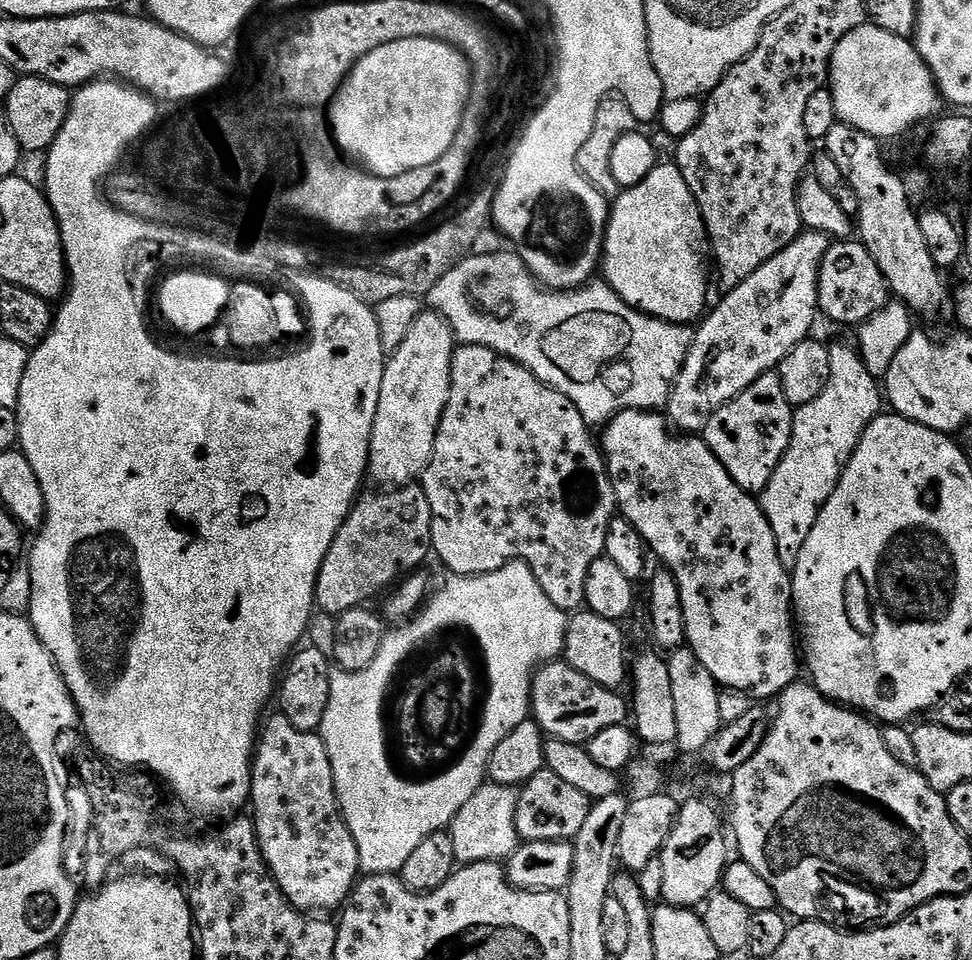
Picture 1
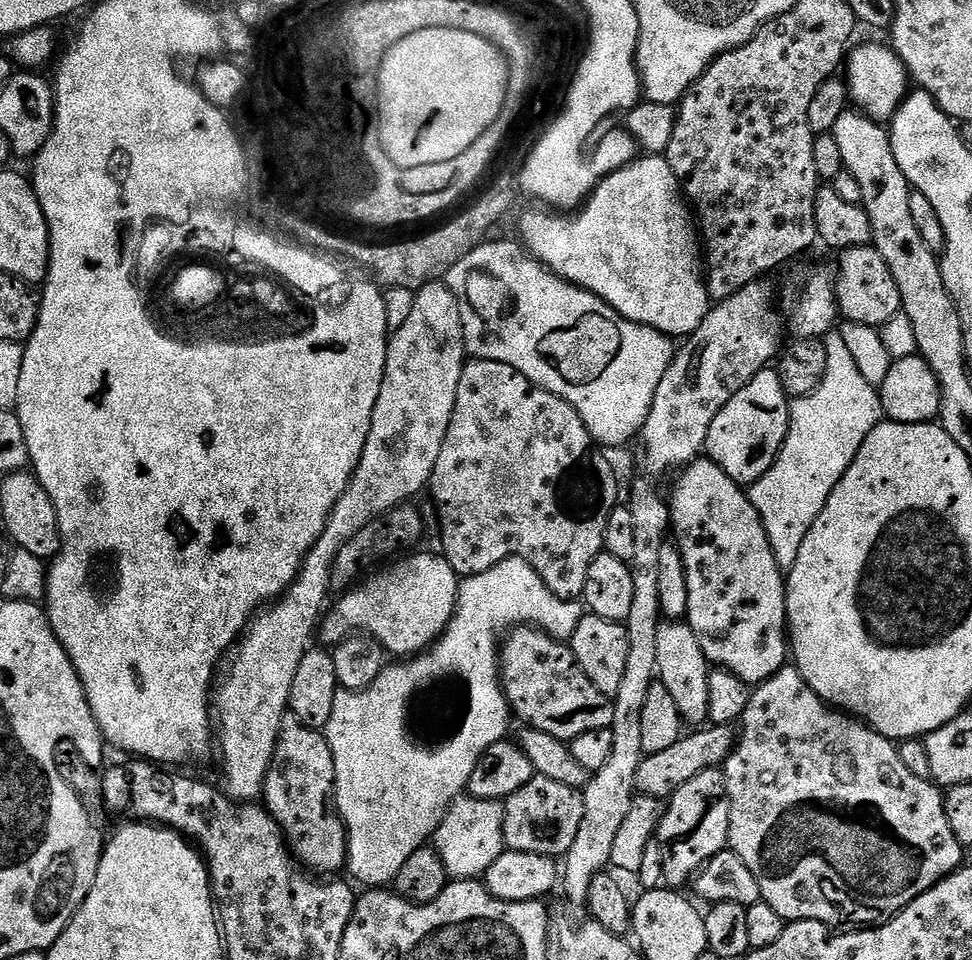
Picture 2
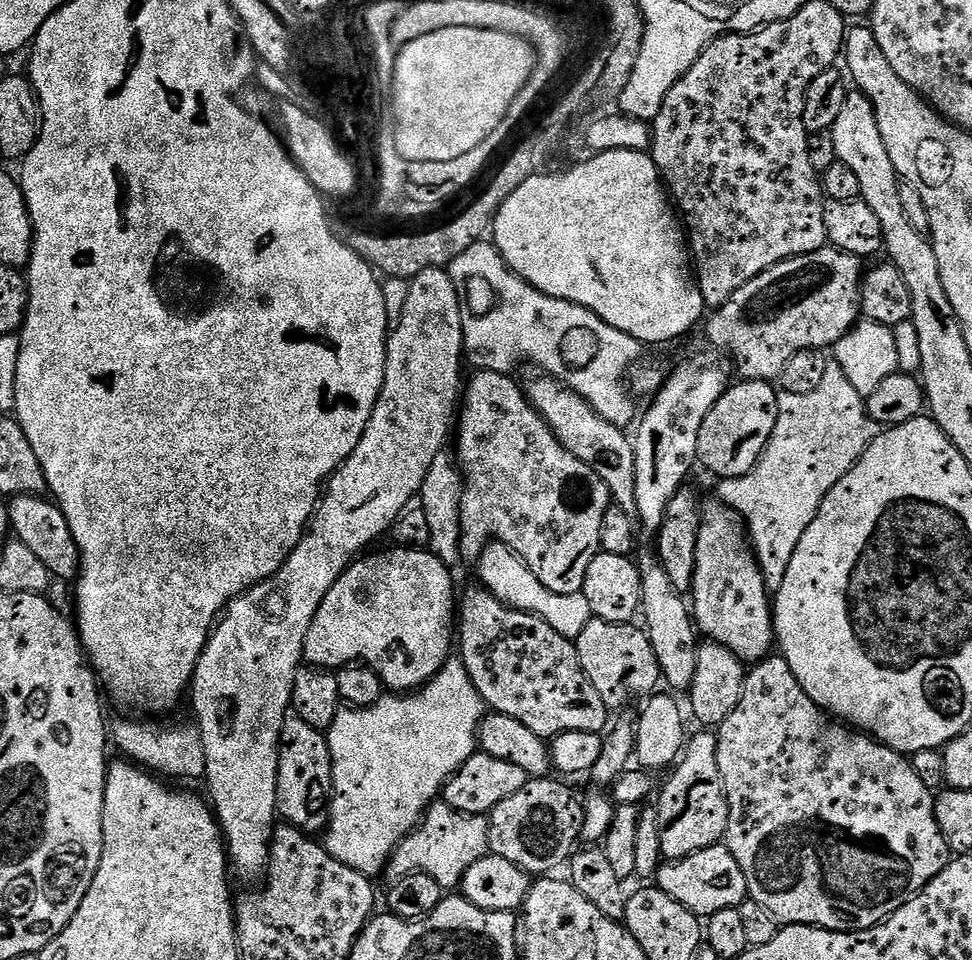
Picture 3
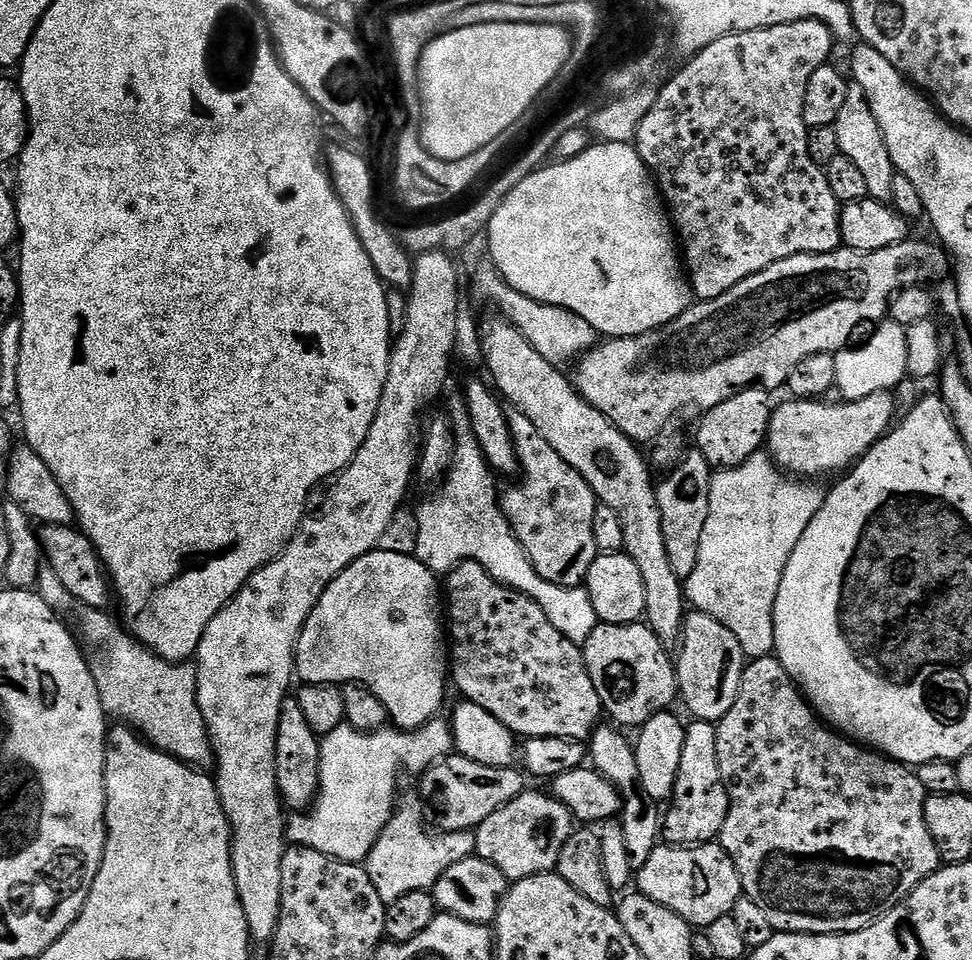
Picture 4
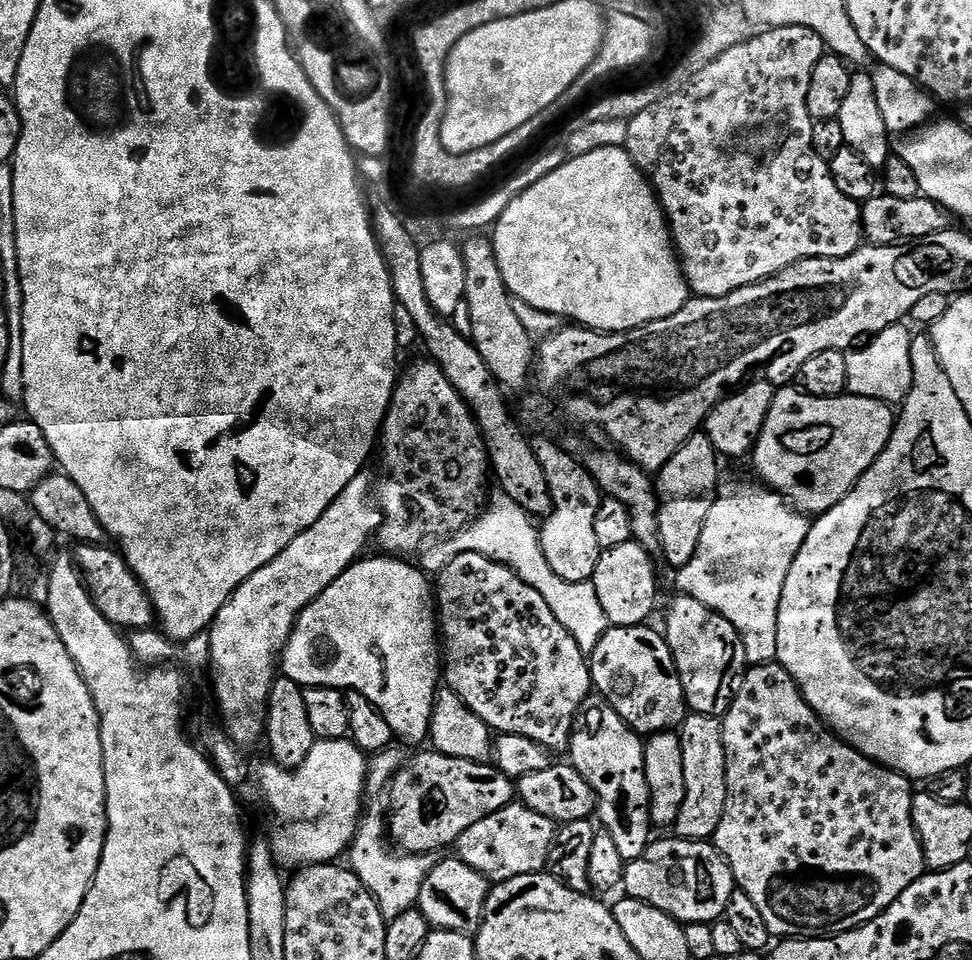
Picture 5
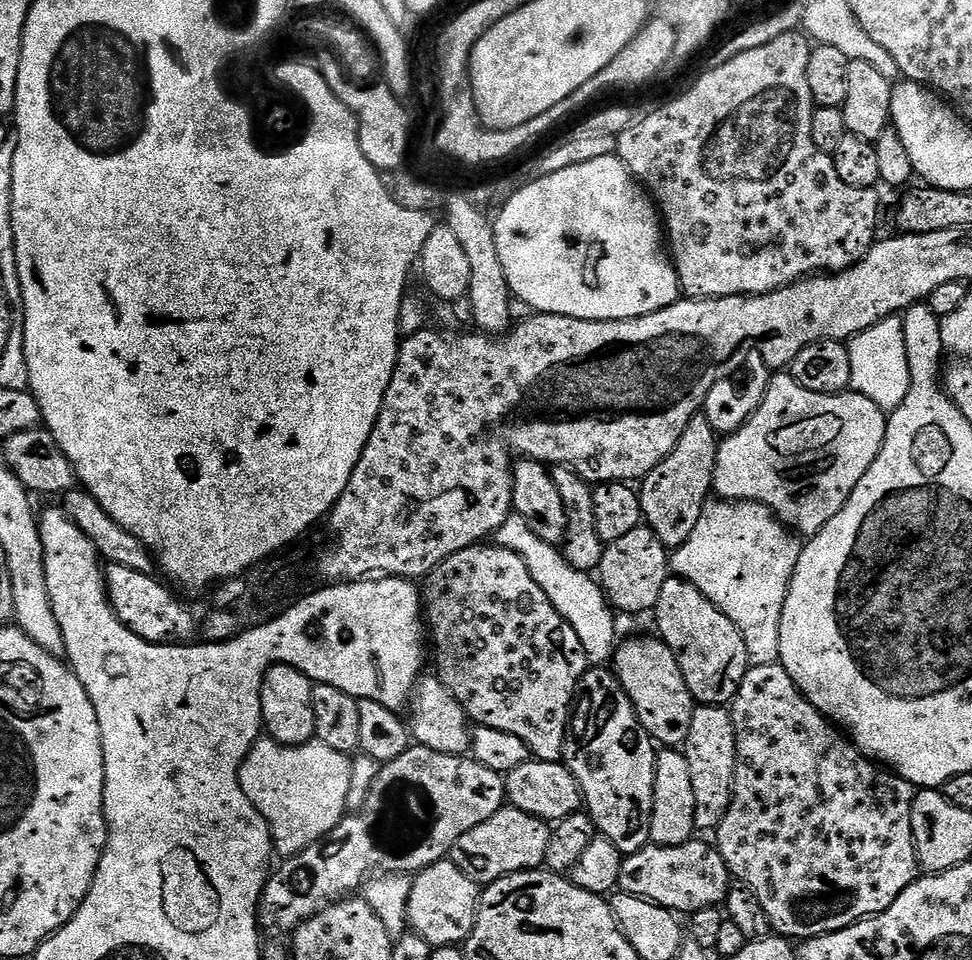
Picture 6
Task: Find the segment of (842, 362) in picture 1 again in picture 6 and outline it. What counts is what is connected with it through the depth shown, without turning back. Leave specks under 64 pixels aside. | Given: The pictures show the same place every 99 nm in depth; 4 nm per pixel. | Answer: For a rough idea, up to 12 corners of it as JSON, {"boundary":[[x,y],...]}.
{"boundary":[[760,504],[701,507],[671,553],[735,626],[778,656],[801,545]]}

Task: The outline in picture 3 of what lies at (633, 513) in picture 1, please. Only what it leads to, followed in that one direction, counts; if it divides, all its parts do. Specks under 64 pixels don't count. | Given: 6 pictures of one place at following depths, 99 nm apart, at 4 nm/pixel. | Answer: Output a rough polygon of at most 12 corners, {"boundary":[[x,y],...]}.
{"boundary":[[702,504],[690,607],[745,665],[773,655],[773,597],[744,521]]}

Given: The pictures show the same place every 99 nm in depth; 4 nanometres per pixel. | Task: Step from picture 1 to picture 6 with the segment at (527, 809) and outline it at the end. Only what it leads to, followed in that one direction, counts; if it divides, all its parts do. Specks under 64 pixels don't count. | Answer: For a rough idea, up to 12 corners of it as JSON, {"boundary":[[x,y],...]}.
{"boundary":[[504,806],[462,834],[450,859],[487,886],[539,869],[550,828]]}

